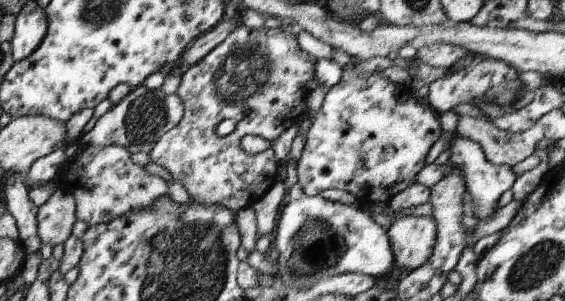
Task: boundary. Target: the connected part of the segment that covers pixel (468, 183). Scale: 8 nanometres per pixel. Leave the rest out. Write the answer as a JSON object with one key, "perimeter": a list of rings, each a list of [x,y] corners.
{"perimeter":[[[455,132],[455,138],[451,140],[449,152],[451,152],[451,164],[457,166],[457,168],[461,170],[461,174],[463,174],[465,188],[467,188],[467,192],[471,194],[471,204],[469,204],[469,206],[471,206],[471,208],[475,206],[477,220],[483,220],[483,218],[491,216],[493,212],[497,212],[497,210],[495,210],[495,204],[497,204],[499,196],[501,196],[503,192],[507,192],[507,190],[511,190],[511,188],[513,188],[513,182],[517,180],[515,174],[511,172],[511,168],[509,168],[509,166],[493,166],[493,164],[489,164],[489,162],[485,160],[485,154],[483,154],[481,146],[475,144],[475,142],[471,142],[469,138],[457,136],[457,132]]]}

